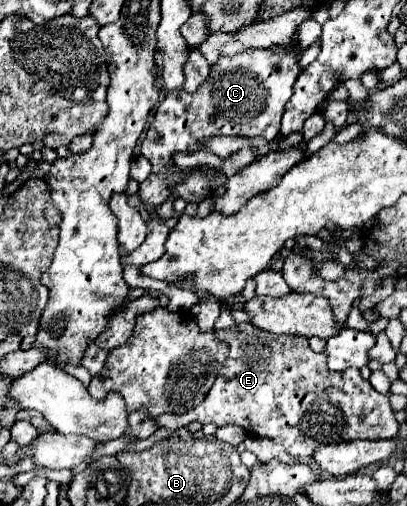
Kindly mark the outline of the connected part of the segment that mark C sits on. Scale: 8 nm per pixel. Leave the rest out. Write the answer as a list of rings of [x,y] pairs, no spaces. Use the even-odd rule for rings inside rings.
[[[273,47],[273,49],[249,49],[247,53],[239,53],[233,57],[221,57],[207,77],[207,81],[197,89],[197,93],[169,93],[161,105],[157,107],[157,113],[153,115],[153,121],[147,129],[147,135],[141,143],[141,155],[147,157],[153,165],[153,169],[161,169],[163,165],[171,163],[171,155],[177,151],[197,151],[197,143],[203,137],[209,135],[247,135],[247,137],[263,137],[267,141],[273,141],[279,135],[281,117],[285,111],[287,101],[293,95],[293,83],[295,77],[301,73],[297,65],[297,57],[289,53],[287,47]]]

